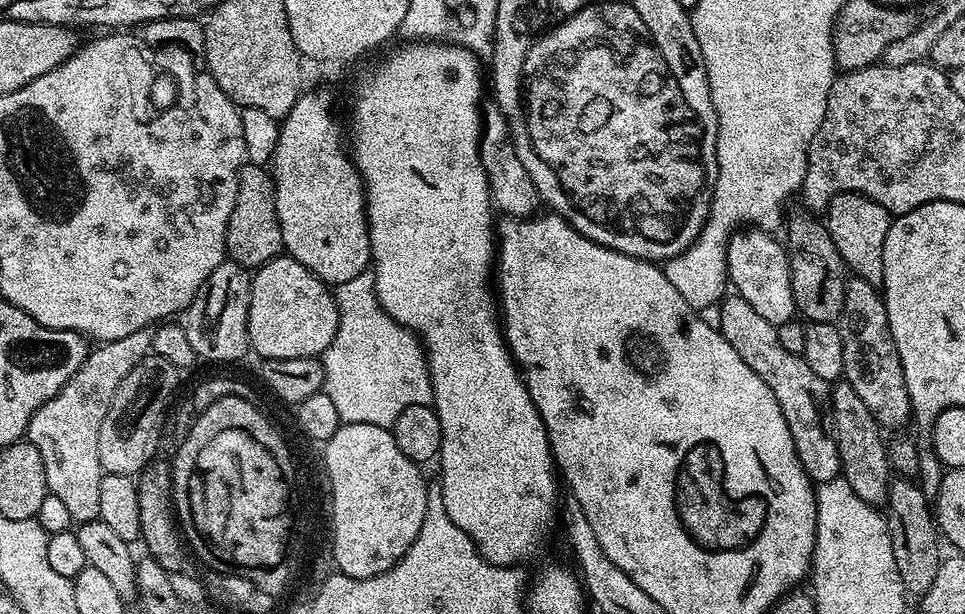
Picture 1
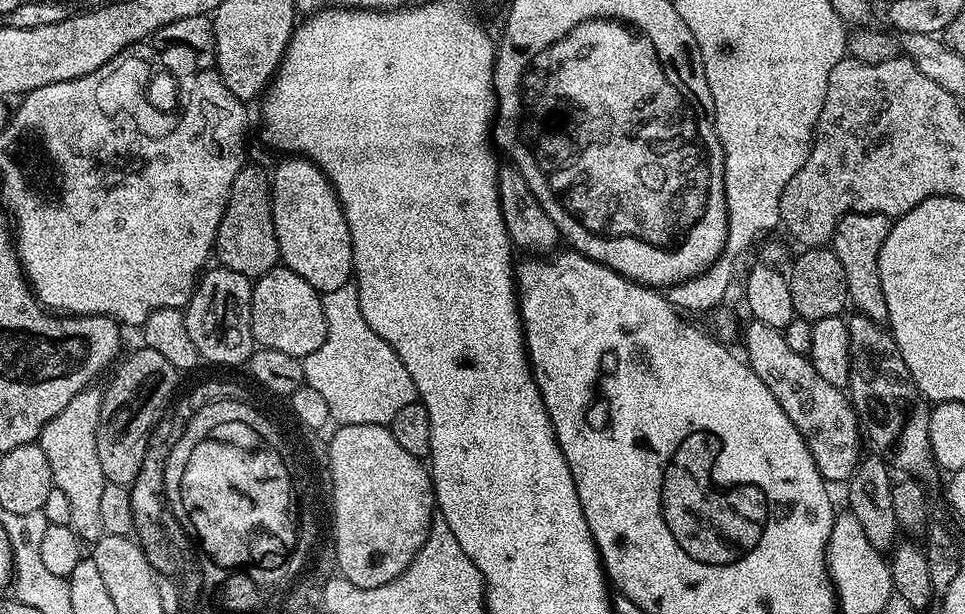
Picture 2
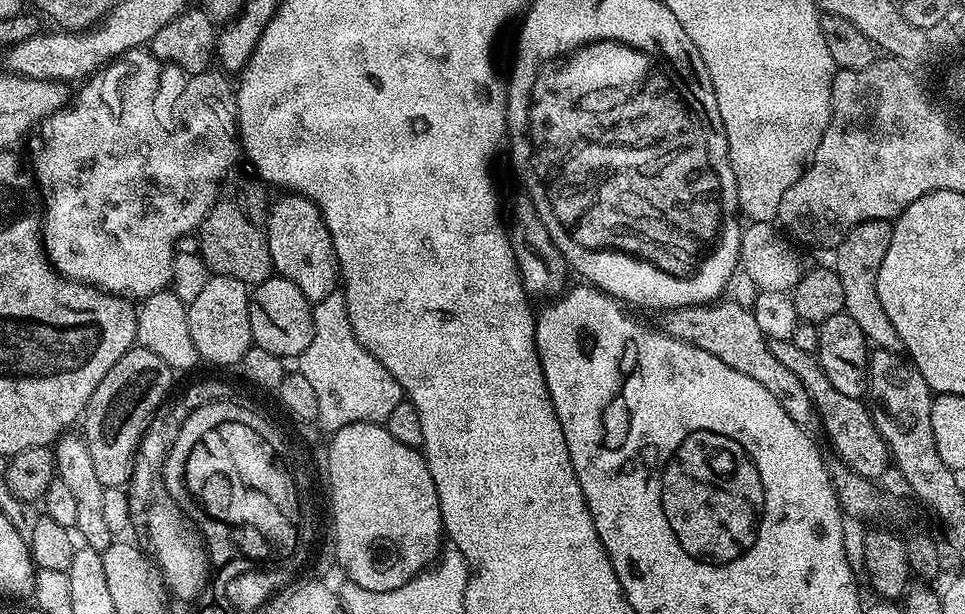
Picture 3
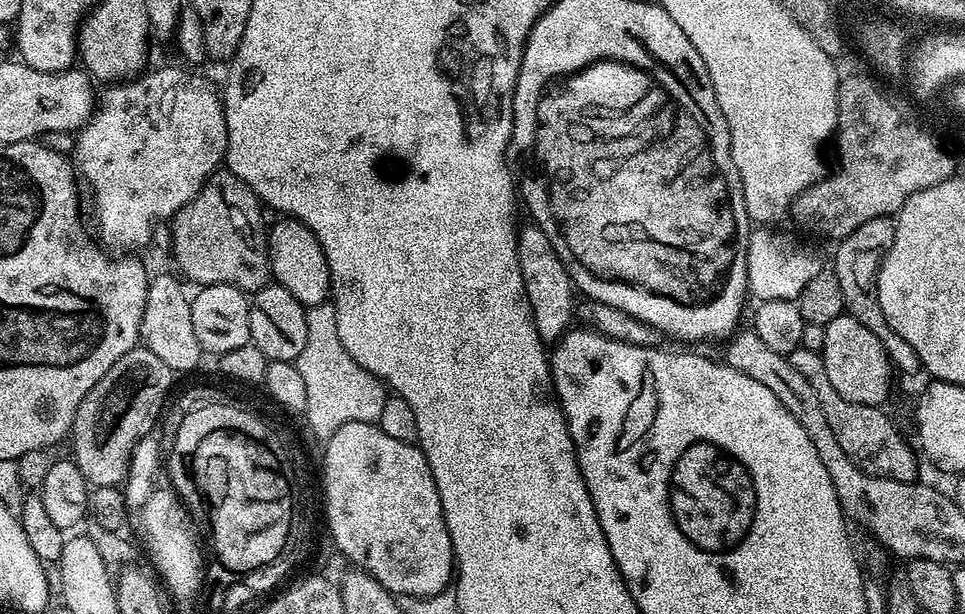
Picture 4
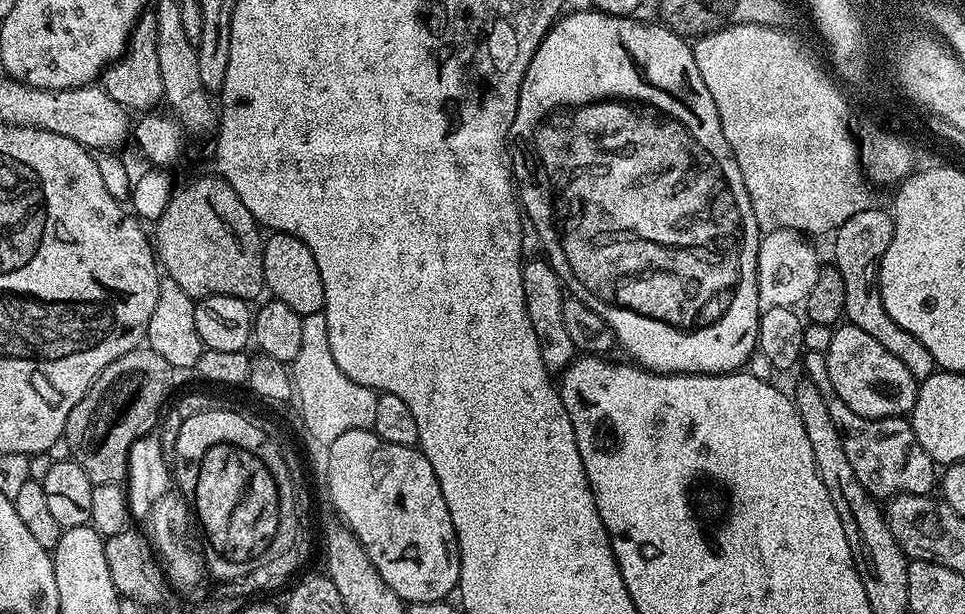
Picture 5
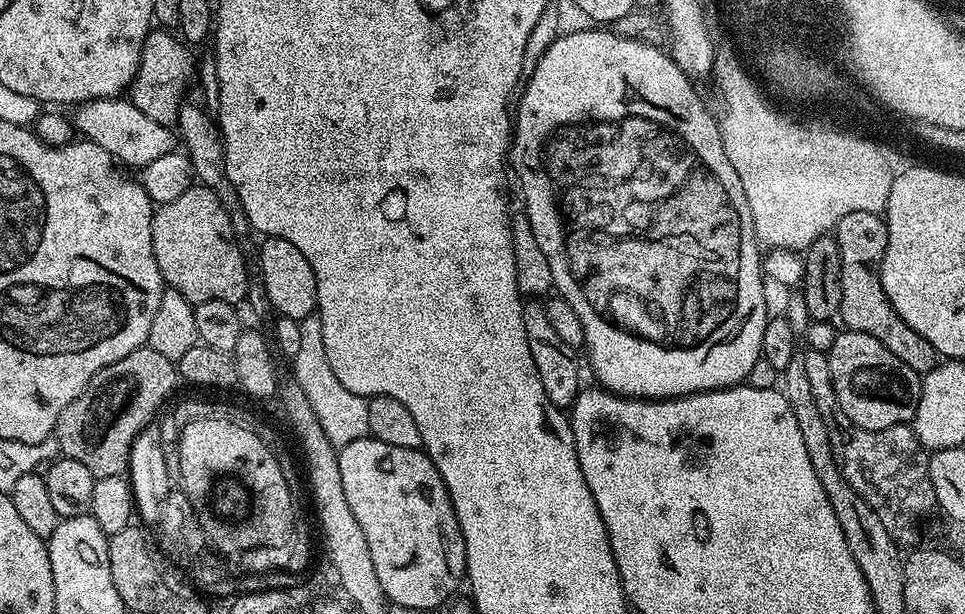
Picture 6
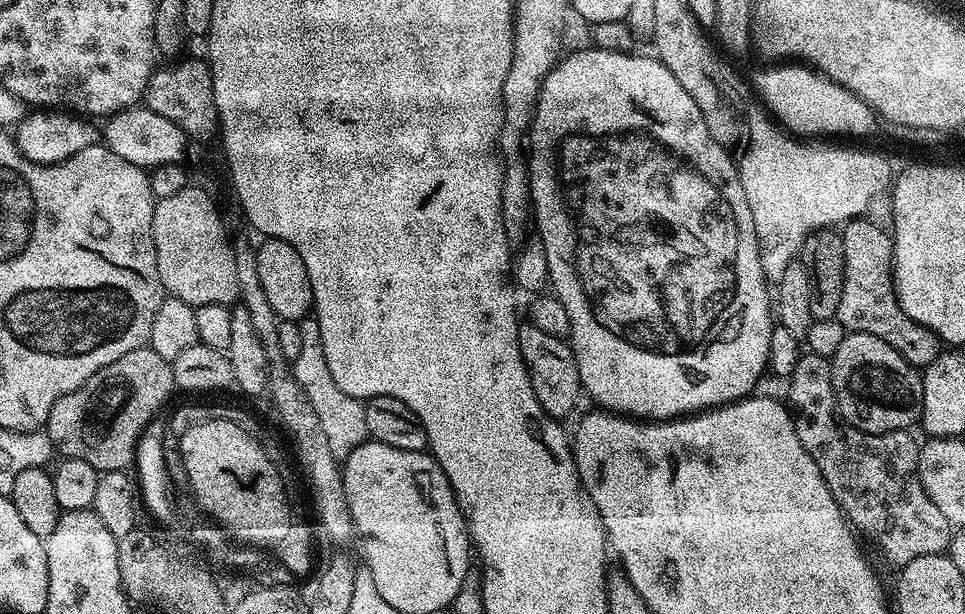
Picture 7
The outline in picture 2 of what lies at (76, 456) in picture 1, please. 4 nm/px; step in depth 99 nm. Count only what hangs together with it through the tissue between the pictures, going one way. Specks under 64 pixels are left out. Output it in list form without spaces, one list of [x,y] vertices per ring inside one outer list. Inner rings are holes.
[[[96,386],[84,388],[65,406],[59,414],[54,414],[50,422],[40,432],[39,444],[42,450],[46,450],[46,458],[50,458],[50,474],[52,483],[62,494],[66,494],[66,499],[70,501],[70,527],[76,531],[77,536],[84,542],[95,542],[104,536],[104,527],[101,517],[102,490],[106,483],[102,474],[102,462],[98,462],[98,442],[96,441],[96,423],[102,410],[103,391]]]

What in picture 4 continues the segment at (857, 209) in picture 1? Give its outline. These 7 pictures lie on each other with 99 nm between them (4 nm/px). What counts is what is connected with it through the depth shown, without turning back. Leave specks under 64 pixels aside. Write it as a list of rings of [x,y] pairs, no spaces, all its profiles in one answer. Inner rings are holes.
[[[892,216],[870,218],[870,222],[862,222],[862,226],[858,226],[835,245],[834,271],[838,278],[838,286],[842,286],[845,313],[858,318],[858,322],[862,322],[862,326],[866,326],[866,330],[870,330],[879,338],[897,373],[919,373],[921,371],[920,359],[914,346],[910,346],[910,342],[906,342],[906,338],[902,338],[902,334],[898,334],[894,330],[894,326],[890,326],[890,322],[886,322],[886,314],[882,314],[882,306],[878,302],[878,274],[882,262],[894,242],[895,233],[896,222]]]

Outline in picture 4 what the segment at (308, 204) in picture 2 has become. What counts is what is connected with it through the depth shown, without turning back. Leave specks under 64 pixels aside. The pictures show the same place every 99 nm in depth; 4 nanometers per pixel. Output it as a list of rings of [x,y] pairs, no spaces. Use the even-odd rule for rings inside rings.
[[[280,218],[277,221],[277,224],[273,223],[268,230],[268,262],[271,279],[281,284],[286,290],[290,290],[290,294],[294,294],[294,298],[298,298],[298,302],[304,305],[305,309],[325,303],[332,294],[332,279],[330,266],[326,262],[326,254],[318,238],[314,238],[314,234],[302,222],[291,218]]]

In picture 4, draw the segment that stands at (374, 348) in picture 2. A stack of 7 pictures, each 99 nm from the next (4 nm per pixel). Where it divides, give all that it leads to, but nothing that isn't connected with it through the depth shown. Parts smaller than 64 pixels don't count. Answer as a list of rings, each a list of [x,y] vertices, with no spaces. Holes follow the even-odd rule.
[[[325,302],[306,311],[306,346],[302,346],[302,354],[295,360],[298,374],[302,374],[302,382],[306,385],[306,406],[303,419],[308,419],[307,431],[320,442],[327,442],[346,422],[379,421],[386,395],[386,386],[370,370],[358,366],[350,354],[346,354],[346,346],[338,342],[336,333],[336,307]]]

